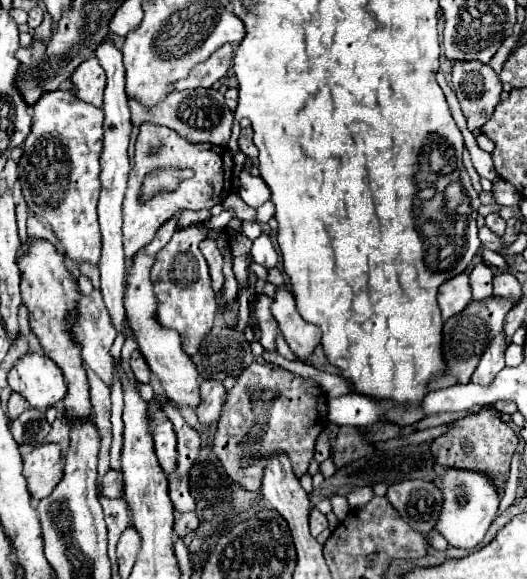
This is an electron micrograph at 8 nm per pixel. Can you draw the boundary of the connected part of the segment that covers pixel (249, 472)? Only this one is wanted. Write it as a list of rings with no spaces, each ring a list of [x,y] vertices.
[[[251,362],[241,372],[237,384],[227,392],[227,402],[223,404],[213,440],[213,452],[233,482],[243,484],[247,490],[259,490],[263,478],[261,458],[267,450],[287,452],[295,474],[303,476],[313,458],[315,440],[325,426],[327,398],[315,380],[295,376],[283,368]]]

